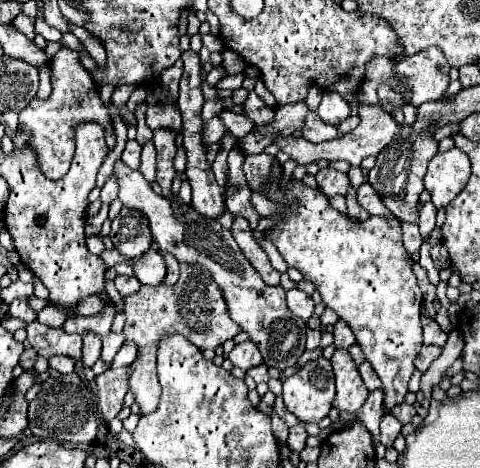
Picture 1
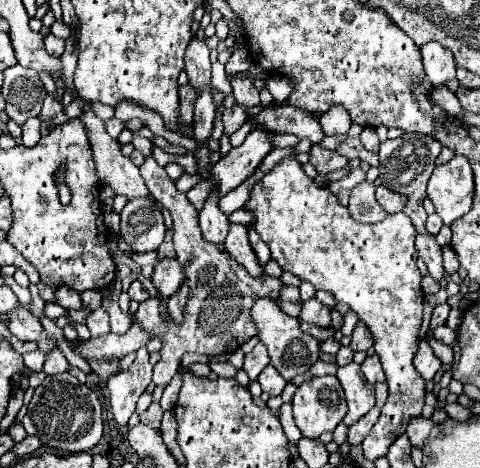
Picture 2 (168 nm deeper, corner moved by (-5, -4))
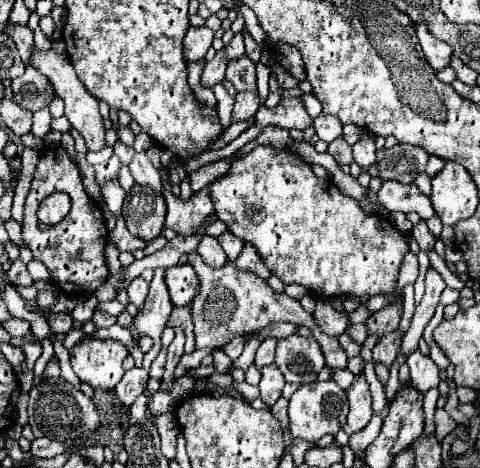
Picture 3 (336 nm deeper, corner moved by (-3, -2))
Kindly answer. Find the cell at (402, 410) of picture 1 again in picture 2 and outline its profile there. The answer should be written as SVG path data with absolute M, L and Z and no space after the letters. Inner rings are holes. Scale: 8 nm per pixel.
M415 416L415 418L409 420L405 434L409 436L409 440L411 440L413 446L419 446L421 448L425 444L425 440L429 438L431 428L433 428L433 420L423 418L423 416Z

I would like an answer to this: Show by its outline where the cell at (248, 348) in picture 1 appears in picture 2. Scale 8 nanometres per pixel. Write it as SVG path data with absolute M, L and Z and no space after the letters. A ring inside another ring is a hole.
M259 342L247 356L243 362L243 370L249 374L251 380L257 380L257 376L261 374L261 370L269 364L269 356L267 356L267 348Z

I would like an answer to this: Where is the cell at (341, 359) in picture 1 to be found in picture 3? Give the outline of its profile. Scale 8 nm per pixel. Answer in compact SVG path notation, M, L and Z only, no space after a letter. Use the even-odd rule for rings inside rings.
M357 376L355 384L347 390L347 398L349 398L349 414L347 414L347 424L343 426L343 430L345 430L345 434L351 436L351 434L363 430L373 416L371 392L369 392L369 386L363 376Z

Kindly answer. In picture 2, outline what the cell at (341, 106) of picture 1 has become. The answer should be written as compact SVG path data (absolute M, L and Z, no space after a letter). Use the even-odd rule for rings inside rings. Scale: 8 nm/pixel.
M337 104L335 108L323 112L323 114L319 116L319 122L321 122L323 132L325 132L327 136L341 136L341 134L345 134L345 132L349 130L349 126L351 126L349 112L347 112L341 104Z

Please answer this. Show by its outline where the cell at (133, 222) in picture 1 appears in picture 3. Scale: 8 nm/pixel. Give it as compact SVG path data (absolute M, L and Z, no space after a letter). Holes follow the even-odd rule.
M135 184L123 202L123 218L131 234L153 240L161 234L165 222L165 198L149 186Z

